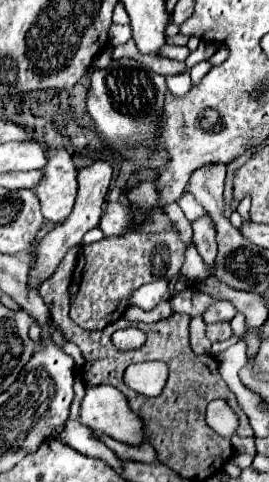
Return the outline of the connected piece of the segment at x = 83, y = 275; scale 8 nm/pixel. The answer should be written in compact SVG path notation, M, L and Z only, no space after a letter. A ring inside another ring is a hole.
M142 182L142 184L134 186L132 190L128 190L126 198L130 200L130 208L132 208L132 226L128 228L128 232L122 234L122 236L104 238L104 240L94 242L94 244L84 244L82 254L78 254L76 272L72 274L72 284L70 284L70 296L72 296L70 318L84 330L100 330L100 328L120 320L124 316L124 310L128 308L130 292L134 288L140 288L146 282L172 280L184 264L186 250L190 246L194 246L194 242L190 242L190 244L182 242L178 232L172 228L170 218L166 216L164 208L158 206L158 194L156 194L152 184Z

